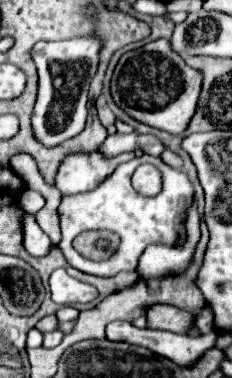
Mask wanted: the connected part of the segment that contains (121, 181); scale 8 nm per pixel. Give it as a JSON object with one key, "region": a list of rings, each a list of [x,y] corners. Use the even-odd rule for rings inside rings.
{"region":[[[150,154],[136,156],[134,160],[120,164],[114,170],[114,174],[110,174],[92,192],[62,196],[62,202],[58,206],[62,240],[60,240],[58,248],[62,250],[66,262],[72,268],[76,268],[84,274],[108,278],[108,276],[116,276],[118,272],[124,272],[124,270],[136,270],[138,258],[142,256],[146,246],[156,244],[158,240],[162,240],[162,244],[180,244],[182,242],[182,224],[186,220],[186,208],[190,206],[190,196],[194,196],[194,188],[192,188],[190,180],[184,172],[170,168],[168,164],[162,162],[162,158],[154,158]],[[144,162],[154,164],[162,172],[164,188],[158,196],[152,196],[152,198],[138,194],[130,184],[134,170]],[[94,226],[98,226],[98,228],[120,228],[120,250],[116,250],[108,260],[100,260],[100,262],[88,260],[82,254],[78,254],[72,246],[72,240],[78,234],[82,234],[82,232],[86,232],[88,228],[94,228]]]}

